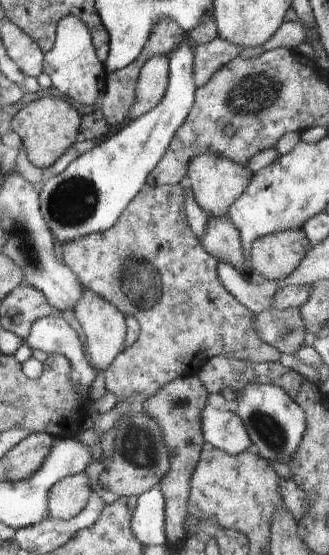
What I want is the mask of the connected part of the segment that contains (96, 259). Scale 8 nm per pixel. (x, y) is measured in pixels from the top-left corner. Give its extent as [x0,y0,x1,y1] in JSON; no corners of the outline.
[60,183,282,465]

